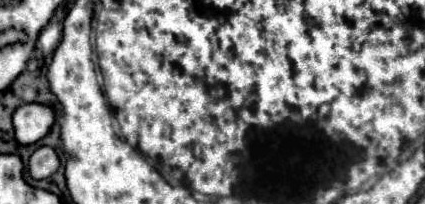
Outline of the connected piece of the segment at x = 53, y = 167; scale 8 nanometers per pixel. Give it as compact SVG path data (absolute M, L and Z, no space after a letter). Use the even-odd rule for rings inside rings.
M50 146L38 148L28 160L28 172L34 180L50 178L58 170L58 166L60 166L60 158L54 152L54 148L50 148Z

